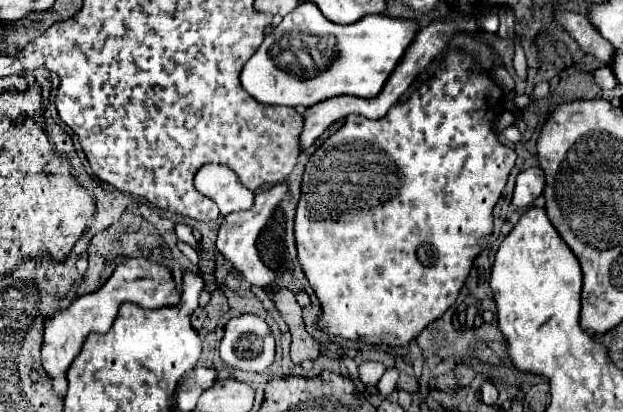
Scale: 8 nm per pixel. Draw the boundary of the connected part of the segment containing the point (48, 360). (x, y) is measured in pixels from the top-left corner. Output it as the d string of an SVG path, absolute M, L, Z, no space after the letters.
M144 257L126 259L124 263L120 263L114 269L112 277L98 291L78 297L70 307L56 311L50 317L50 321L46 321L44 343L42 343L42 367L48 373L48 377L64 377L70 363L80 353L80 347L82 347L86 335L94 333L94 331L106 333L116 319L120 303L124 303L124 301L132 301L132 303L138 303L142 307L156 309L156 307L176 305L180 301L180 295L176 291L174 279L166 267L152 263Z

